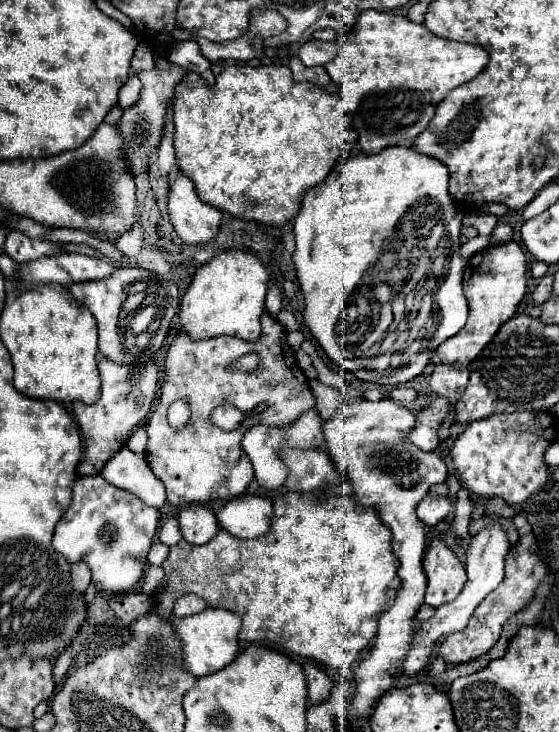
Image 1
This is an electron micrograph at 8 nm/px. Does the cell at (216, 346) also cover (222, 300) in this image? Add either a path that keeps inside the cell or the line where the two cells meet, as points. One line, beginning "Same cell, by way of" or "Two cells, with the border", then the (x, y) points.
Two cells, with the border (182, 330), (190, 334), (192, 338), (197, 339), (226, 335), (238, 337), (248, 342), (256, 342), (260, 338), (261, 317), (265, 311)

